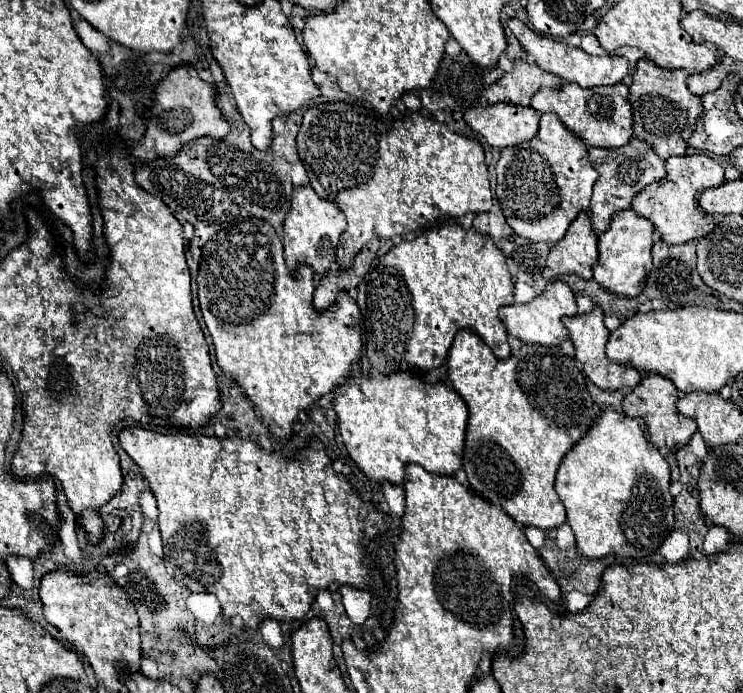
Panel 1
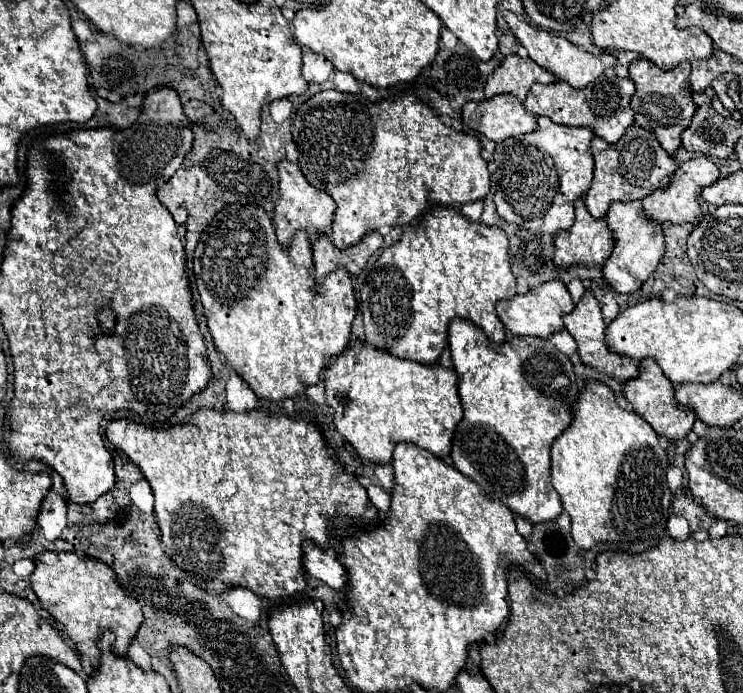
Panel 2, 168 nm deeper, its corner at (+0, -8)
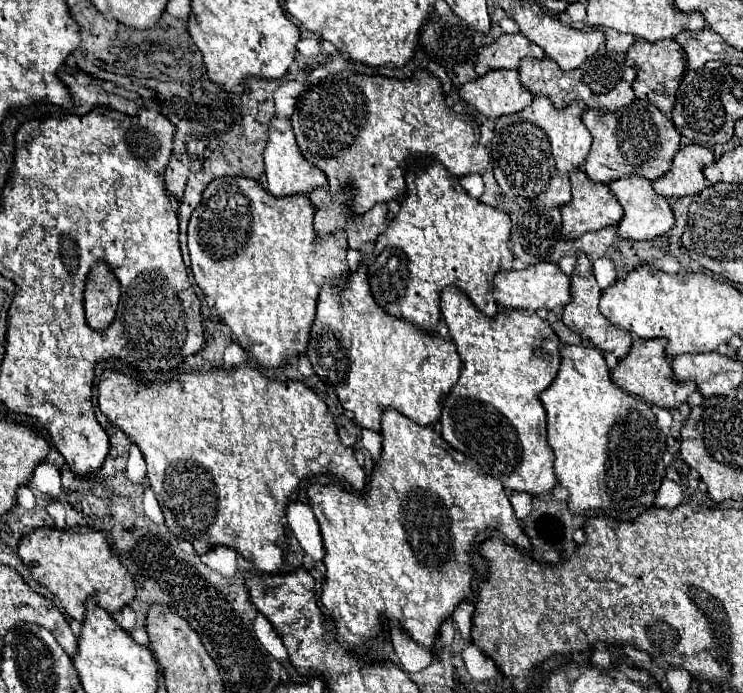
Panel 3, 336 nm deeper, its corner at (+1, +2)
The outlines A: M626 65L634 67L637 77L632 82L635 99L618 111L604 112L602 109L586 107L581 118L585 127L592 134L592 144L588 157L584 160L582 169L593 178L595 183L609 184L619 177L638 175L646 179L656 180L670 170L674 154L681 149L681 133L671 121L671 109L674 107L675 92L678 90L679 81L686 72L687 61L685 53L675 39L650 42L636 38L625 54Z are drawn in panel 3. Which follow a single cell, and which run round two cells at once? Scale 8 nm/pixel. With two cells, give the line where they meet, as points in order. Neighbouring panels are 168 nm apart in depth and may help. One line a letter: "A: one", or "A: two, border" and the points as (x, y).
A: two, border (635, 98), (649, 100), (670, 118)

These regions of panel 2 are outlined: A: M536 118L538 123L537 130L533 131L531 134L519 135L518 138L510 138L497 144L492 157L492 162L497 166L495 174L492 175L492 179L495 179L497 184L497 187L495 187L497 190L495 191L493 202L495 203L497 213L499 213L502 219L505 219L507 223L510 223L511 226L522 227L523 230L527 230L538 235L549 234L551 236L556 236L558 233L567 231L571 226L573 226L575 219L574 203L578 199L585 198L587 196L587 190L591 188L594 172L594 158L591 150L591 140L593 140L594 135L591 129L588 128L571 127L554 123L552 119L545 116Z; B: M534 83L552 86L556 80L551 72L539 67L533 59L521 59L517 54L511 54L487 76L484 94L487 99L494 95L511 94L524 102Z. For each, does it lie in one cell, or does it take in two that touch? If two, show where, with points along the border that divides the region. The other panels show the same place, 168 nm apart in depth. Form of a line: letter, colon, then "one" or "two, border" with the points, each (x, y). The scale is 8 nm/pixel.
A: one
B: one

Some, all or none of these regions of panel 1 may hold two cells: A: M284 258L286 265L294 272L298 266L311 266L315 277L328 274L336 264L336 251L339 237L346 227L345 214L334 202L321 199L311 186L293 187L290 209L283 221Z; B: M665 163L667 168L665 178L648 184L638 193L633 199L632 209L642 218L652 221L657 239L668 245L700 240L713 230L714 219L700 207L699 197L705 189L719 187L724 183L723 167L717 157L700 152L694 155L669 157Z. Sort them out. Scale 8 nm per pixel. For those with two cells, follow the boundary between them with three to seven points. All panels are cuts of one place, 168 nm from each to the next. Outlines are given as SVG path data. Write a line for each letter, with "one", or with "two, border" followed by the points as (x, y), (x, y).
A: one
B: one

